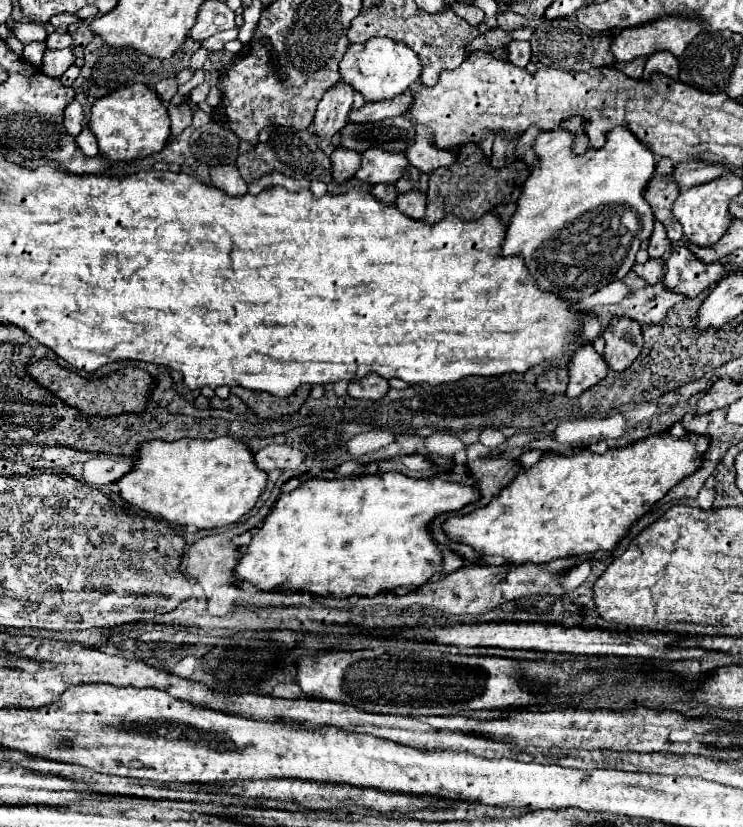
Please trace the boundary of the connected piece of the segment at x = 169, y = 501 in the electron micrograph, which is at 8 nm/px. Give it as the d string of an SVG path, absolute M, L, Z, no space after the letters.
M229 436L215 440L191 440L191 438L181 438L175 442L151 440L143 442L143 446L139 446L137 452L139 454L133 462L133 468L123 478L119 478L117 484L119 496L133 508L139 508L147 514L153 514L173 524L195 526L197 530L211 530L235 524L255 506L267 482L267 474L259 470L253 462L253 452L243 442L233 440Z

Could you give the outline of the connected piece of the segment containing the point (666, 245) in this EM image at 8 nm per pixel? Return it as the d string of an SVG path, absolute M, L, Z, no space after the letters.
M655 222L655 232L653 232L651 240L649 240L649 250L647 250L649 256L651 258L661 258L669 248L671 248L671 242L665 236L663 224L661 222Z

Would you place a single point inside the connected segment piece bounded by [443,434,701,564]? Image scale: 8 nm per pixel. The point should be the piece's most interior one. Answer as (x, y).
(563, 506)

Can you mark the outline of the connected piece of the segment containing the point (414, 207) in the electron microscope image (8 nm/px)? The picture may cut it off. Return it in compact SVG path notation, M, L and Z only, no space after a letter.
M409 190L409 192L399 194L395 204L403 214L407 214L407 216L411 216L415 220L421 220L425 216L425 202L427 202L427 196L423 192Z

